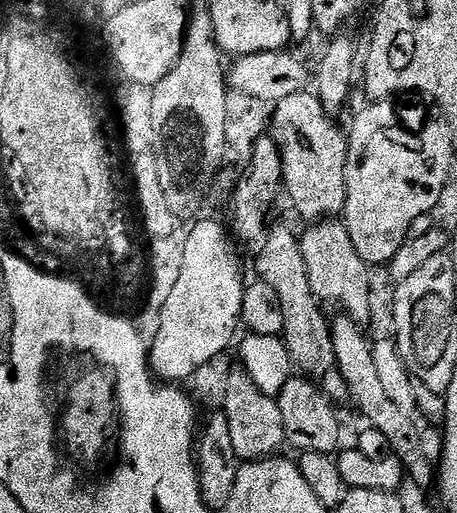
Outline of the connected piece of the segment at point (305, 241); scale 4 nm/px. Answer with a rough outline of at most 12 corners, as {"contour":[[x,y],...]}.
{"contour":[[339,218],[299,236],[310,289],[355,323],[372,315],[369,264]]}

